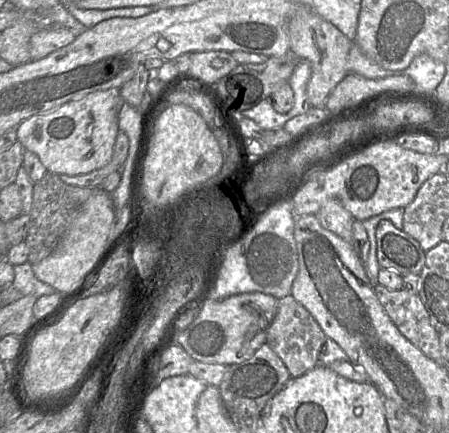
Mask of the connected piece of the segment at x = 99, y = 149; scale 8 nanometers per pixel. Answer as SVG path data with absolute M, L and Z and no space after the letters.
M110 88L87 94L80 100L69 101L45 113L34 115L16 127L17 140L25 150L38 155L47 172L57 175L82 175L107 165L112 157L116 136L119 131L118 112L125 102L119 88Z

